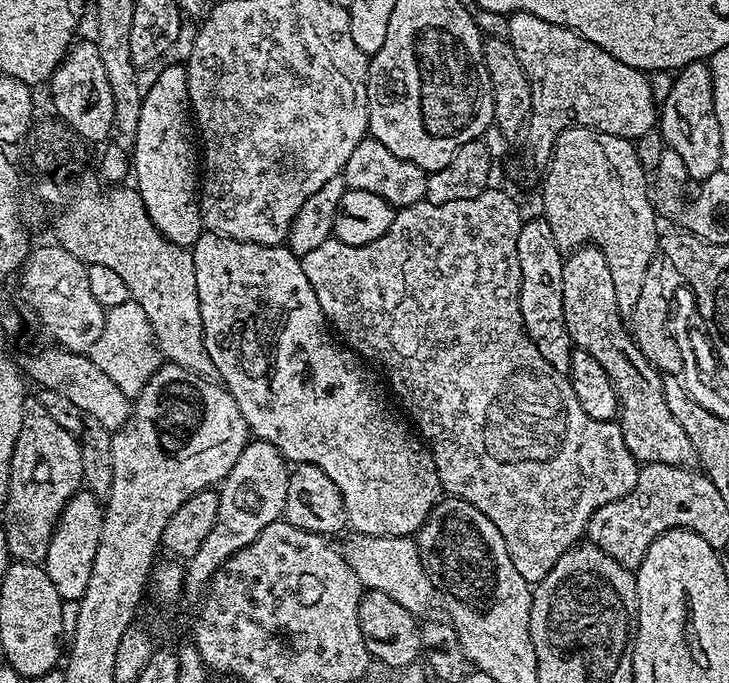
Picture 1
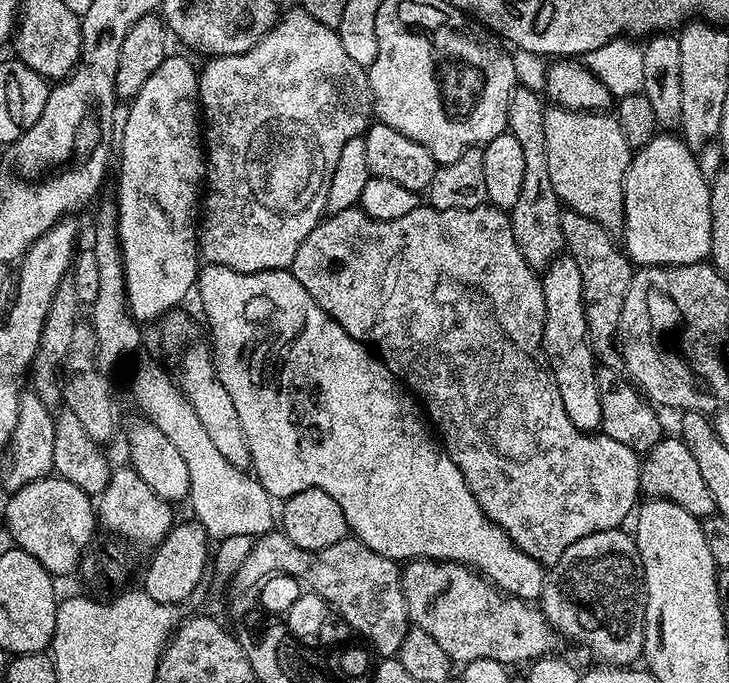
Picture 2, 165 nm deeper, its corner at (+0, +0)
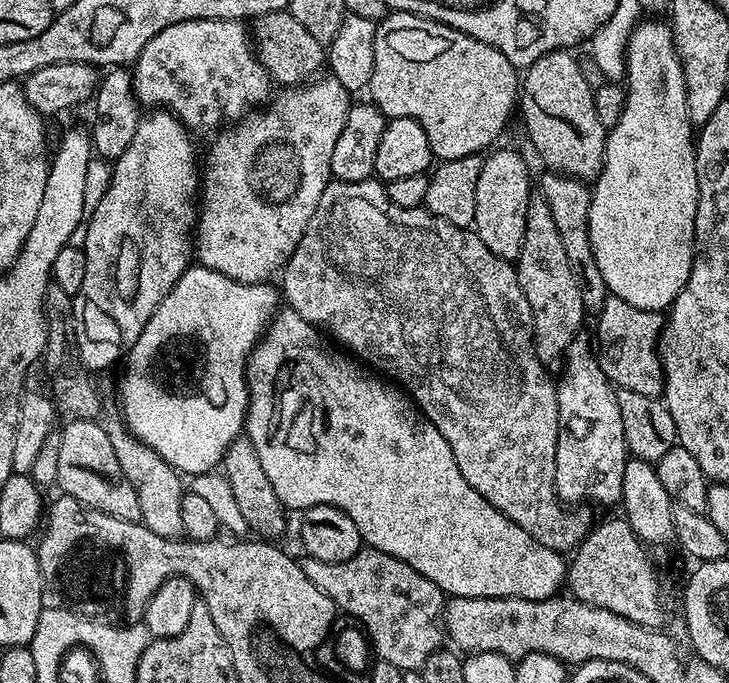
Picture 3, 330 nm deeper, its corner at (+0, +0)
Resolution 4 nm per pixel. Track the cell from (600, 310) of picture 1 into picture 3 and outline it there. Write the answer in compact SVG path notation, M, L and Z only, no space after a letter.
M551 170L543 173L545 176L538 180L538 192L546 198L550 206L550 214L554 214L554 222L558 226L558 234L562 237L562 246L566 246L566 258L570 258L572 267L575 268L580 282L580 293L584 303L584 311L588 314L599 314L609 298L608 287L602 278L602 270L594 260L588 229L588 215L592 201L591 187L583 180L576 180L566 176L563 172Z

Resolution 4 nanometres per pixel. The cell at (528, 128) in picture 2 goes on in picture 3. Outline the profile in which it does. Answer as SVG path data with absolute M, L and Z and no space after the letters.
M534 194L526 212L526 234L522 240L522 250L515 260L518 286L530 302L532 315L532 335L536 346L536 357L545 366L559 365L570 342L576 339L586 319L580 282L570 258L566 258L566 246L562 246L562 237L550 214L546 198Z

